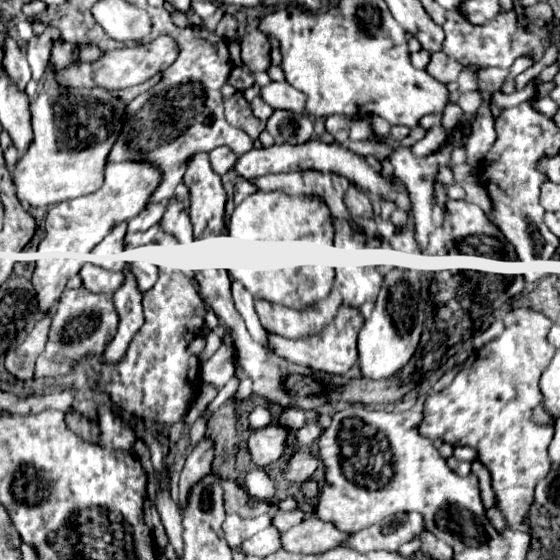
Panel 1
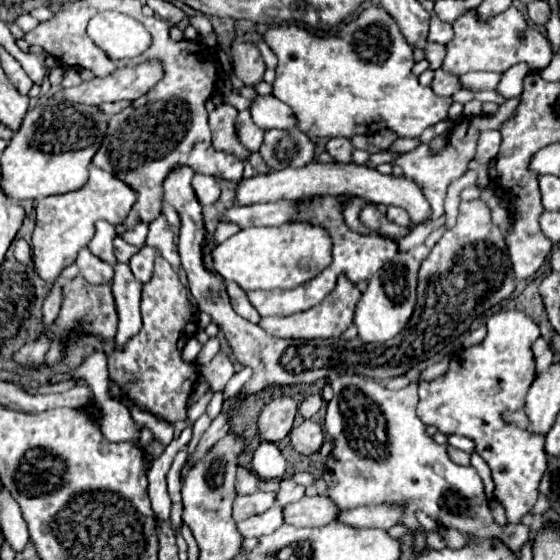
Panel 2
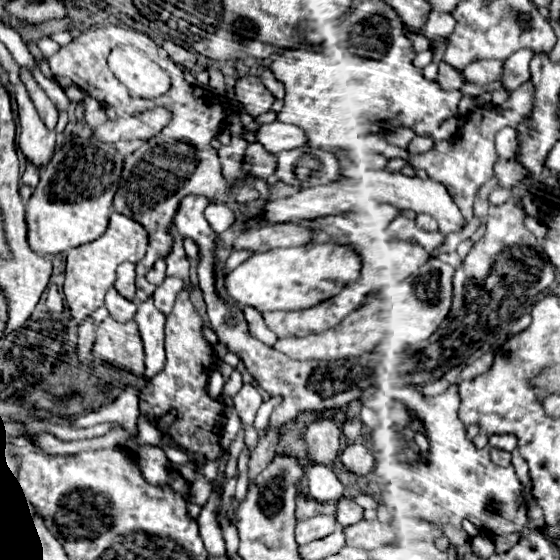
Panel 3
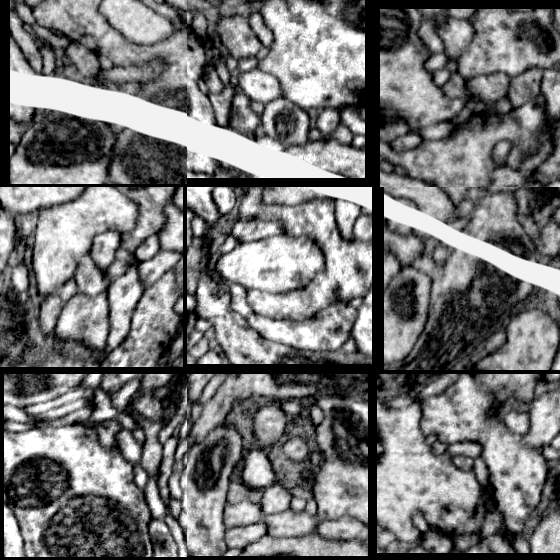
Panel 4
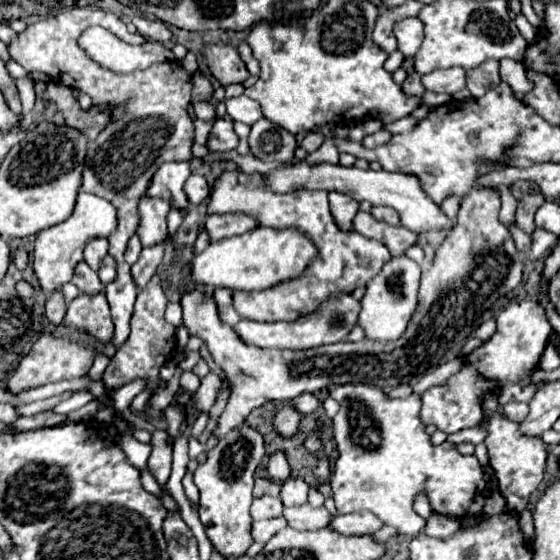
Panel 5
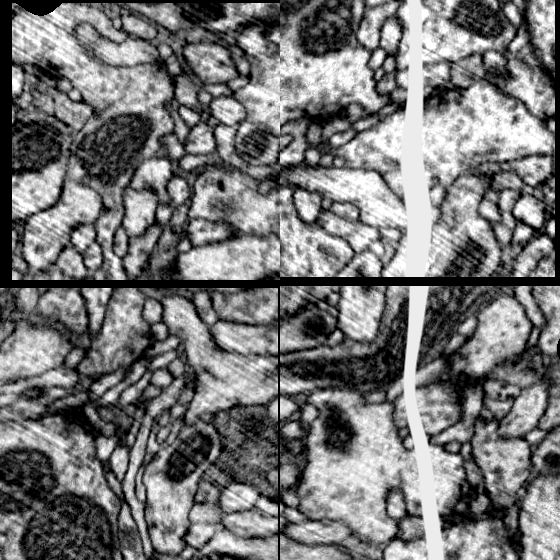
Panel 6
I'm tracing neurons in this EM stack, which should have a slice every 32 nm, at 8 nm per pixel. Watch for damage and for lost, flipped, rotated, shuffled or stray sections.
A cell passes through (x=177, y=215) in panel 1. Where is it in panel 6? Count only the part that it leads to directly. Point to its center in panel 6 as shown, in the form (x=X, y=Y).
(x=140, y=207)

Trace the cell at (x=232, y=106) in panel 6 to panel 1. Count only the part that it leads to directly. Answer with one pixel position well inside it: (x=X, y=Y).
(x=279, y=95)

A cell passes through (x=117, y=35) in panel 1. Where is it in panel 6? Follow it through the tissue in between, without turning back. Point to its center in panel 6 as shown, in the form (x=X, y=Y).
(x=134, y=50)

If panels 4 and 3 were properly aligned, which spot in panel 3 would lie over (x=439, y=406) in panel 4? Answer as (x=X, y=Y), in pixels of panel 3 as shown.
(x=477, y=394)

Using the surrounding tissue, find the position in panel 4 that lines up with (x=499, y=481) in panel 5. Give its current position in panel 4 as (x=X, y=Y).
(x=497, y=501)

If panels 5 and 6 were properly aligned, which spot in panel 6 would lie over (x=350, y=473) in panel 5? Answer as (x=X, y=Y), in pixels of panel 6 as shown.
(x=319, y=480)

